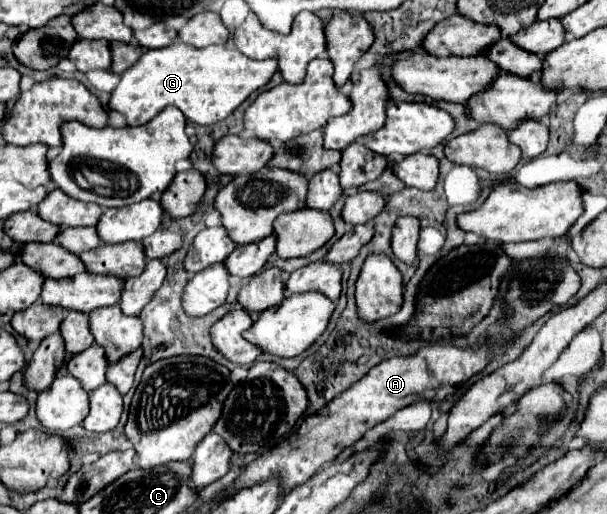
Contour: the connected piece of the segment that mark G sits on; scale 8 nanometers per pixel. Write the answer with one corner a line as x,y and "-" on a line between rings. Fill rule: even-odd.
173,42
167,48
147,50
127,72
121,74
117,88
111,92
109,110
125,116
127,126
147,124
165,106
177,106
183,116
195,124
215,124
225,120
249,94
267,84
277,70
277,60
253,60
231,46
195,48

